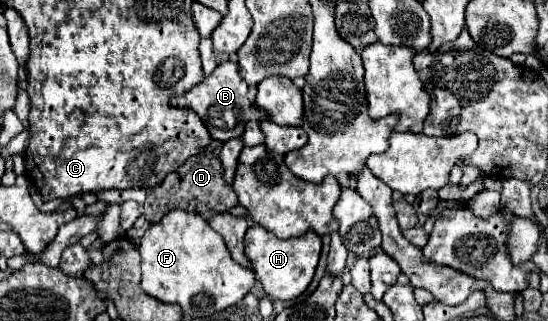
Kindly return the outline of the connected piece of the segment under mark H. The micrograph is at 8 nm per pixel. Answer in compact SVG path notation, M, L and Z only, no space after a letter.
M252 225L246 231L246 255L252 261L254 273L264 285L264 291L270 299L294 299L306 291L310 285L318 259L322 241L316 237L316 233L304 233L304 237L290 237L290 239L278 239L274 233L268 233L262 225Z

